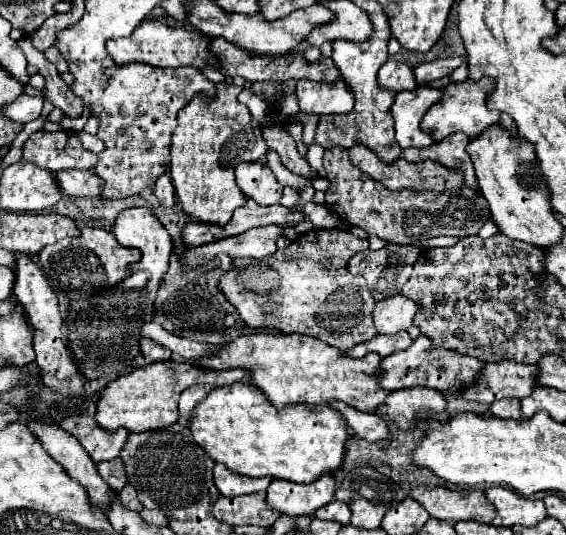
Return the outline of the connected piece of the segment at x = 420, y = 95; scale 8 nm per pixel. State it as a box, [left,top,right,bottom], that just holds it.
[391,85,443,149]

